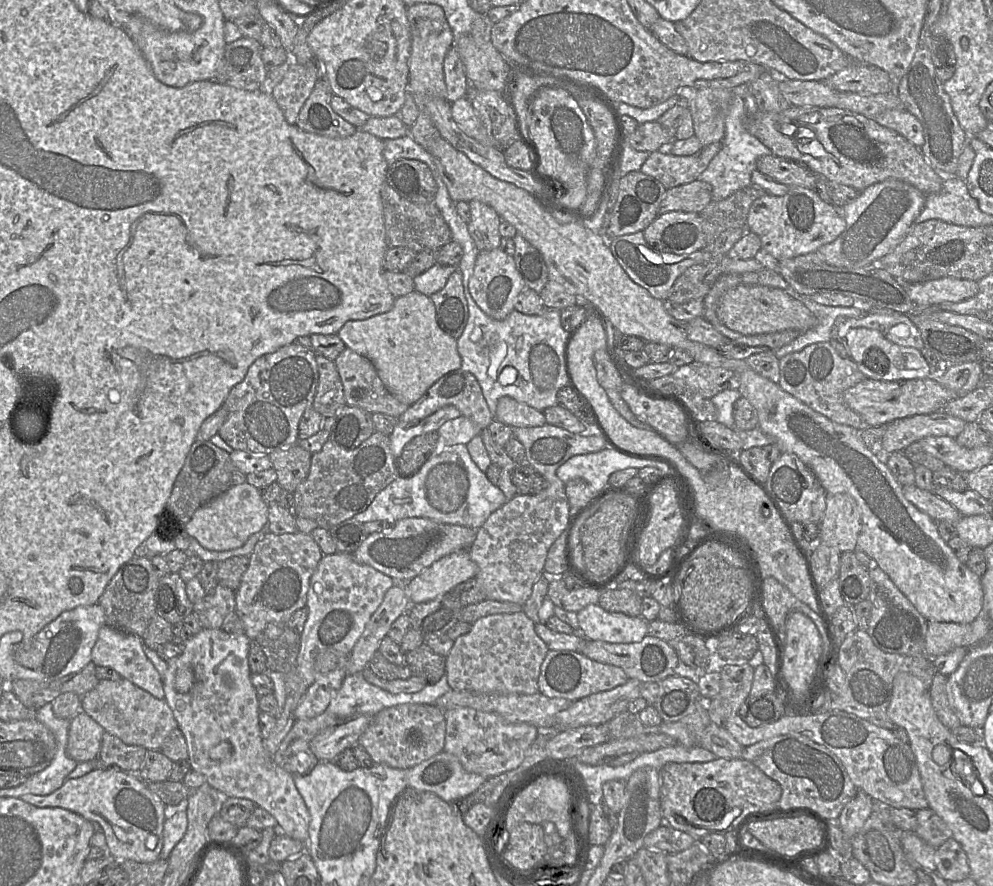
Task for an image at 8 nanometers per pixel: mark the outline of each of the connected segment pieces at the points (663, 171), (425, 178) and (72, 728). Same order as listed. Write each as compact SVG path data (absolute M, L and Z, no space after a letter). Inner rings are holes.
M715 142L691 156L655 151L649 154L640 172L656 178L669 190L697 180L721 148L722 143Z
M400 159L388 165L386 182L413 203L434 202L437 184L430 168L420 160Z
M80 710L70 719L67 754L78 763L99 758L104 729Z

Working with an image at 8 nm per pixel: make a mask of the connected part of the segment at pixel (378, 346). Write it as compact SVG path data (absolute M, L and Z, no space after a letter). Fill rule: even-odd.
M416 290L395 298L393 308L388 312L364 320L347 321L337 335L346 347L368 358L373 363L386 389L397 400L407 405L415 403L442 376L461 368L457 340L439 327L435 305L431 298Z

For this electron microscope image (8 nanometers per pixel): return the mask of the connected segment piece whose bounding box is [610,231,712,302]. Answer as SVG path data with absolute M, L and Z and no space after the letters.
M643 231L615 237L610 249L620 266L633 282L645 288L652 297L667 301L668 295L676 280L690 267L708 262L712 258L709 251L696 251L691 254L675 255L662 253L646 242Z

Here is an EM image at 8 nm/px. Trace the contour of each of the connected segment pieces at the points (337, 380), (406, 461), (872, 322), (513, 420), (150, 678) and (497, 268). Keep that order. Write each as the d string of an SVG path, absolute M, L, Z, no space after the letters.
M316 354L319 381L312 403L323 417L334 417L346 405L343 385L334 361Z
M432 431L416 436L407 442L401 454L395 457L399 476L409 477L417 473L432 458L438 437L438 432Z
M867 313L862 318L838 319L843 321L841 328L843 339L846 339L847 332L852 328L868 328L878 330L887 340L900 346L913 347L919 351L924 347L921 334L909 315L888 316Z
M509 396L498 400L495 419L510 427L539 427L546 424L542 411Z
M103 625L98 632L97 641L92 649L91 658L96 666L114 669L123 679L126 679L149 692L157 699L165 699L162 677L143 651L142 638L117 632Z
M500 247L479 252L468 285L475 303L487 316L495 320L504 320L515 310L515 299L526 288L526 284L516 268L514 257L505 253Z

